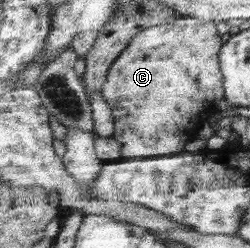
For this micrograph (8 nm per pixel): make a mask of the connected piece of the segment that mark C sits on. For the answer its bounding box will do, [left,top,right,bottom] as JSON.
[102,17,227,160]

